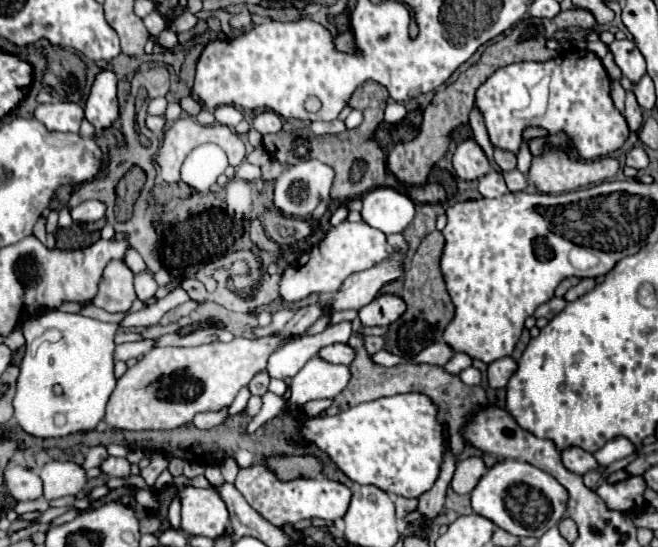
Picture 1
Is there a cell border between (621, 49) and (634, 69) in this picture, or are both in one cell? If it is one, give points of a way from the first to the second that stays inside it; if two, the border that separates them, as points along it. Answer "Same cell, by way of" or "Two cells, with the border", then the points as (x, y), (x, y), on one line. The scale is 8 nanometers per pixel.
Same cell, by way of (628, 70)

